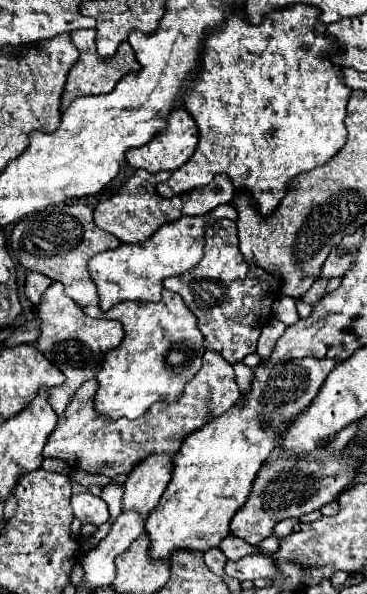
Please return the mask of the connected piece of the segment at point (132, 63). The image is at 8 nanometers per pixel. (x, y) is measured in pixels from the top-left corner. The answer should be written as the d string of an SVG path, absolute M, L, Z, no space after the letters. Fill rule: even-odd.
M80 29L80 31L74 31L72 33L72 43L80 51L80 57L78 57L78 61L74 63L74 67L68 73L68 81L66 81L66 87L64 87L64 93L62 93L62 105L60 105L62 111L74 99L78 99L78 97L110 93L124 75L136 73L140 69L140 63L136 61L136 55L134 55L134 51L132 51L132 47L130 47L128 41L118 47L118 51L116 51L114 57L110 57L110 59L98 59L96 45L94 45L94 37L96 37L96 31L94 29Z

